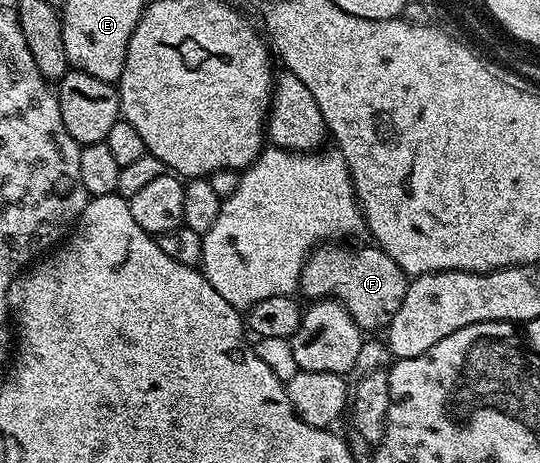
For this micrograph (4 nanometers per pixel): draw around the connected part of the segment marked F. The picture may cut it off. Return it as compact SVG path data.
M326 243L315 249L302 268L300 293L307 299L333 298L341 302L363 331L385 330L396 311L400 311L400 303L404 303L408 284L406 273L380 248L346 247L342 243Z

